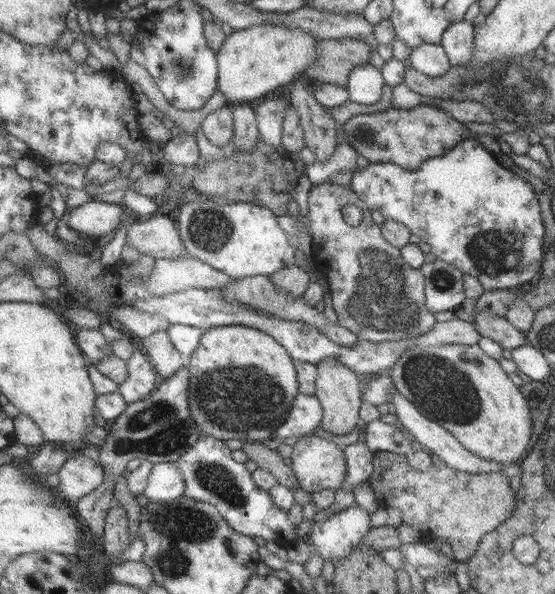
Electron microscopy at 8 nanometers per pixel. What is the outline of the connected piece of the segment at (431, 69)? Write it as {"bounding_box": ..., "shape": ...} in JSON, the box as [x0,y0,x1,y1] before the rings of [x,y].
{"bounding_box":[408,42,451,77],"shape":[[[425,42],[424,45],[413,48],[408,59],[411,69],[427,77],[444,75],[451,67],[439,44]]]}

